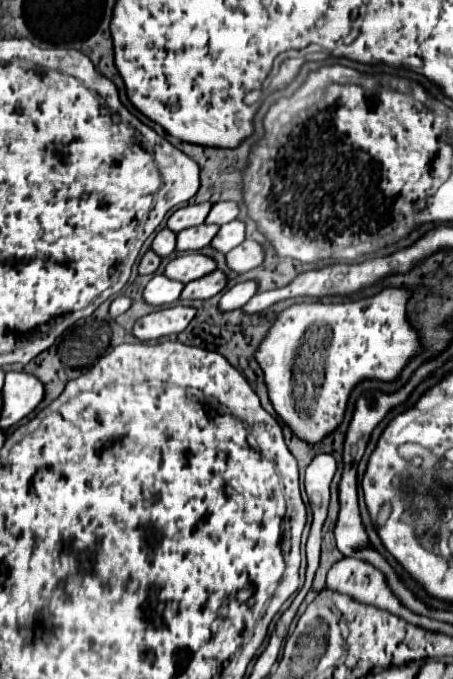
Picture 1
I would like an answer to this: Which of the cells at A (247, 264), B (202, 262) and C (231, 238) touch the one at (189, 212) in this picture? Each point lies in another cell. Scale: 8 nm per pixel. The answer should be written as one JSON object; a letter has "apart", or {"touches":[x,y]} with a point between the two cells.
{"A":"apart","B":"apart","C":"apart"}

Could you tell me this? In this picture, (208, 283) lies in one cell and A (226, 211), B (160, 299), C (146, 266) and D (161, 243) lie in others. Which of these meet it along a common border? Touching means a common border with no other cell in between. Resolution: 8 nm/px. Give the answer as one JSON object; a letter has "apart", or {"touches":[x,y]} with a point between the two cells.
{"A":"apart","B":{"touches":[180,293]},"C":"apart","D":"apart"}

